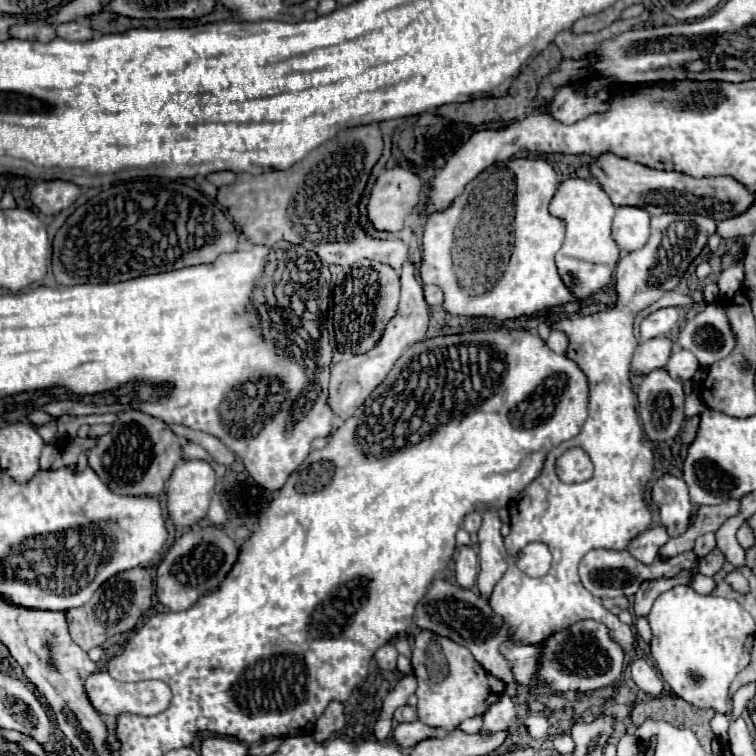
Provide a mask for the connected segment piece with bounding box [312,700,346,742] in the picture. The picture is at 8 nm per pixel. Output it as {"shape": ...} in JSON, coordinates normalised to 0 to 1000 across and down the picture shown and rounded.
{"shape":[[[437,929],[437,934],[429,939],[426,950],[421,950],[418,955],[418,966],[415,966],[415,976],[418,979],[434,979],[442,968],[452,966],[458,960],[458,952],[455,952],[455,934],[452,929]]]}

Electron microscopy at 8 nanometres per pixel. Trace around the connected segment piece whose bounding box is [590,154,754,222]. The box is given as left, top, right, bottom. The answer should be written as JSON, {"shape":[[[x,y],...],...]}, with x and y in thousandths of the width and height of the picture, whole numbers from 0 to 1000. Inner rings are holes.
{"shape":[[[794,204],[780,217],[783,233],[791,238],[796,251],[807,259],[812,272],[841,272],[854,278],[860,286],[894,280],[894,283],[934,283],[942,286],[947,294],[960,291],[968,286],[981,283],[995,267],[997,257],[989,254],[981,243],[971,241],[971,235],[950,233],[950,235],[913,235],[910,230],[897,228],[878,228],[849,220],[844,214],[812,206],[812,204]]]}

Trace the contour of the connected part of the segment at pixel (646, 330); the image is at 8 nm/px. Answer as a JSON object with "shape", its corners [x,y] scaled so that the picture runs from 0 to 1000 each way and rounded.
{"shape":[[[873,407],[854,418],[847,429],[847,442],[852,450],[868,447],[868,444],[881,444],[889,439],[889,434],[897,426],[897,410],[894,407]]]}

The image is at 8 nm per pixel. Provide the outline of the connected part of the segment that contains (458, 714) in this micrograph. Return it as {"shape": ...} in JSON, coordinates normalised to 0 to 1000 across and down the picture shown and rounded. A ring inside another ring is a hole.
{"shape":[[[556,836],[545,860],[545,884],[553,899],[553,952],[571,963],[603,963],[611,952],[635,947],[667,915],[667,902],[646,892],[614,854],[569,836]]]}

